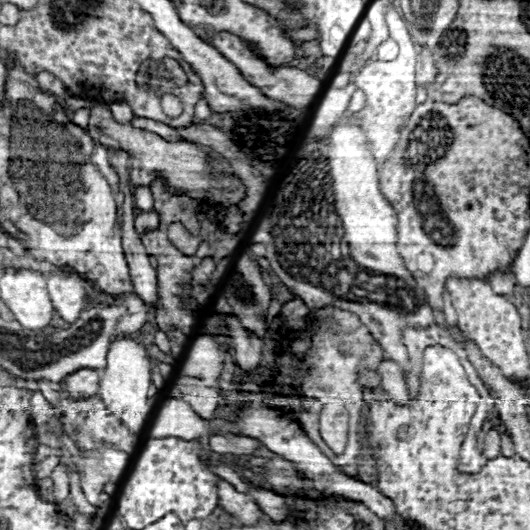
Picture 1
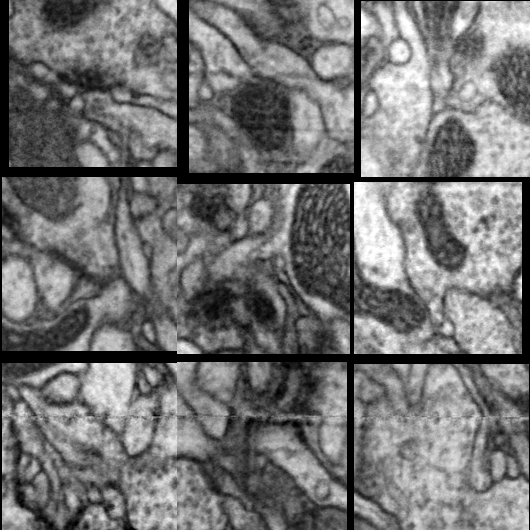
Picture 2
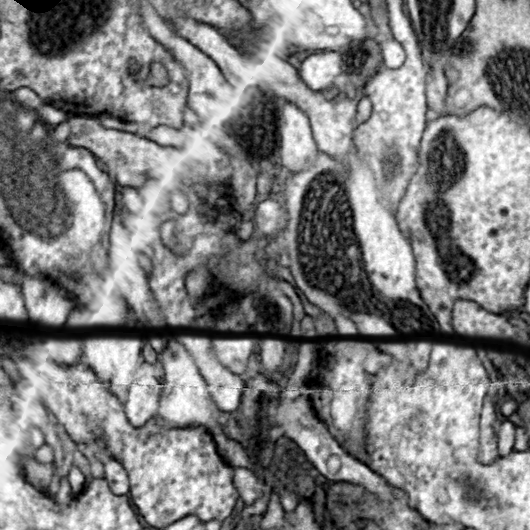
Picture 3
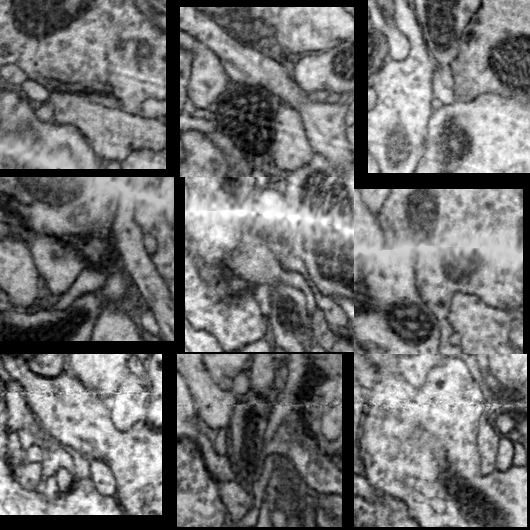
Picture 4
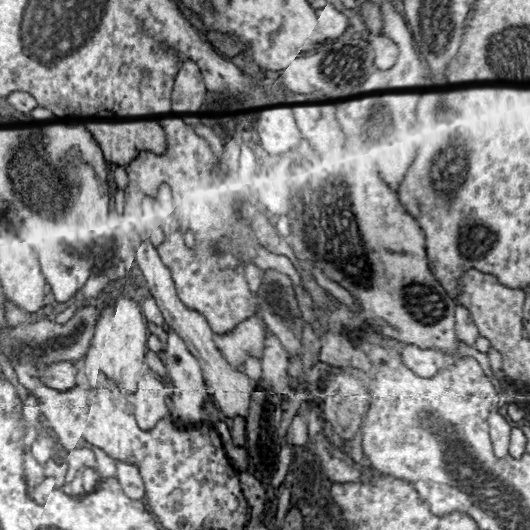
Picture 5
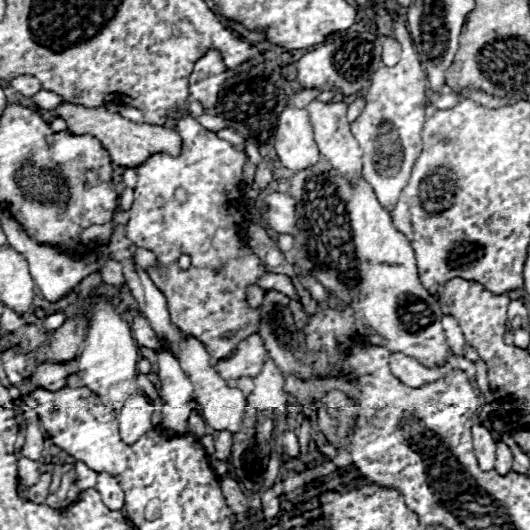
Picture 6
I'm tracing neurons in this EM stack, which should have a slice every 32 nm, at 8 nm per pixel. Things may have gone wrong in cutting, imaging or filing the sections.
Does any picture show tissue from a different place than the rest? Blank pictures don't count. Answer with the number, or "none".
none

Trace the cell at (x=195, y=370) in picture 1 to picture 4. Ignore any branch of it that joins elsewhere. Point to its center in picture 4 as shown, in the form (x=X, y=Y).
(x=223, y=365)

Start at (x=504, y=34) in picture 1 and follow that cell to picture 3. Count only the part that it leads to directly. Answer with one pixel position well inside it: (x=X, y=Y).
(x=505, y=58)

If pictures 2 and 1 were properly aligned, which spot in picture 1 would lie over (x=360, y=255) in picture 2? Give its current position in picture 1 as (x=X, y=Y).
(x=352, y=238)

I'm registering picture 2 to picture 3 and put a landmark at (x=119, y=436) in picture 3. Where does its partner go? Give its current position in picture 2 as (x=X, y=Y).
(x=115, y=463)

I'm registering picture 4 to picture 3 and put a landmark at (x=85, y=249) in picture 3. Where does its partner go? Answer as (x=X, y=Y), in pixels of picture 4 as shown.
(x=94, y=216)

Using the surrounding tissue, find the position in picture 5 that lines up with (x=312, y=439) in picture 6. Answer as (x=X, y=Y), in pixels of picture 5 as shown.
(x=321, y=427)

